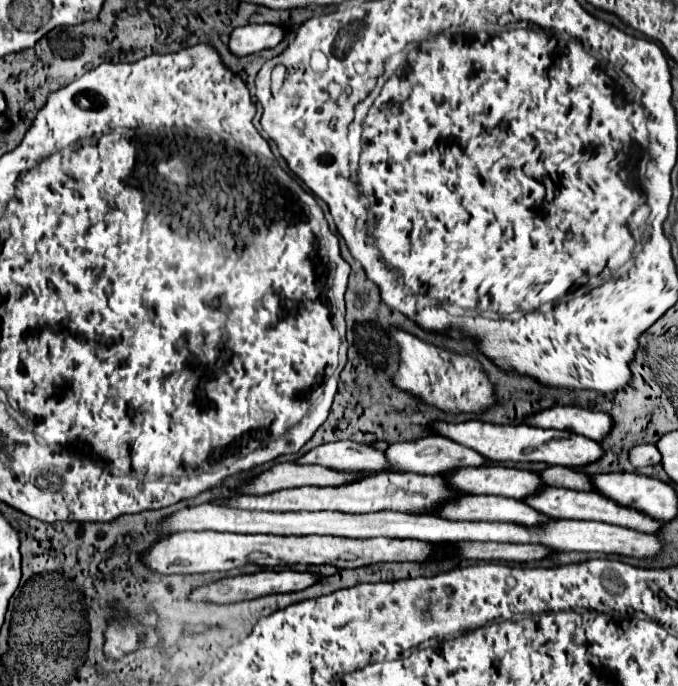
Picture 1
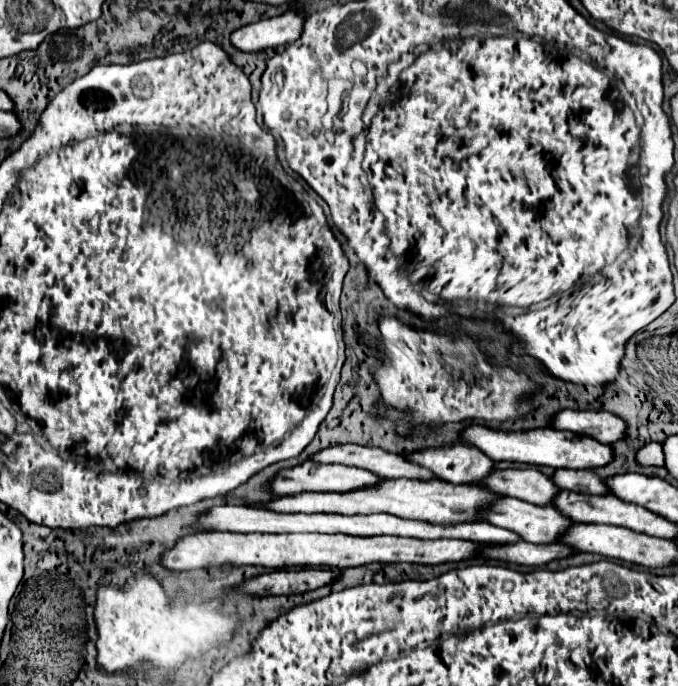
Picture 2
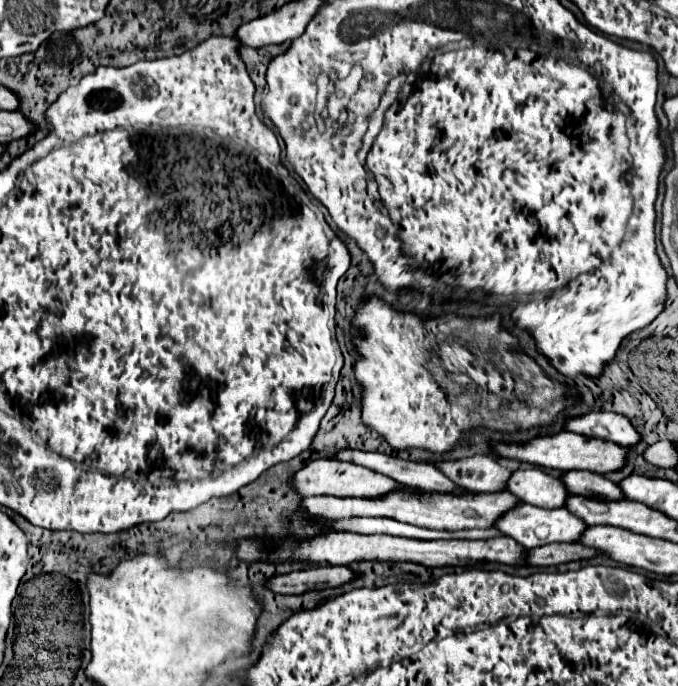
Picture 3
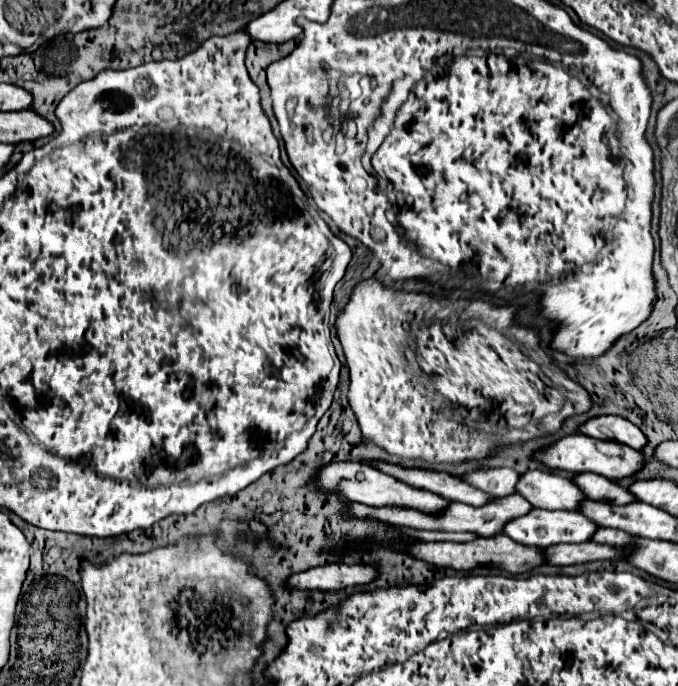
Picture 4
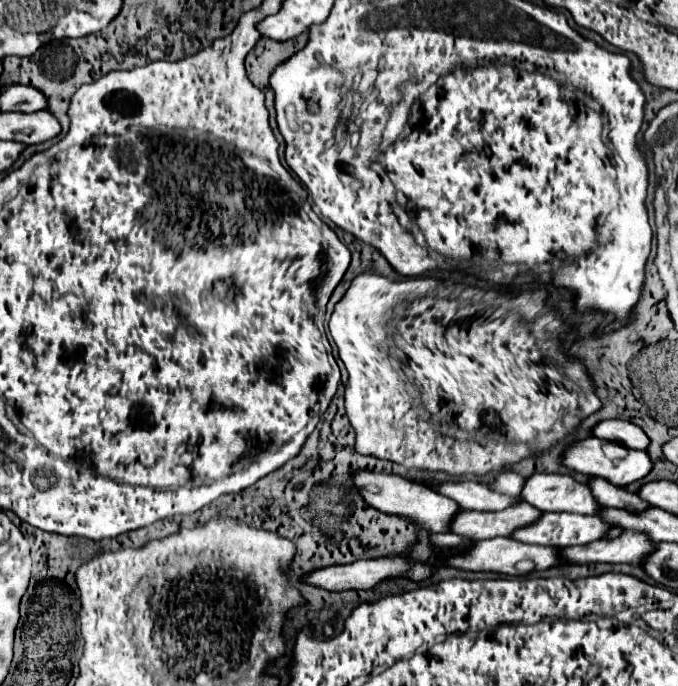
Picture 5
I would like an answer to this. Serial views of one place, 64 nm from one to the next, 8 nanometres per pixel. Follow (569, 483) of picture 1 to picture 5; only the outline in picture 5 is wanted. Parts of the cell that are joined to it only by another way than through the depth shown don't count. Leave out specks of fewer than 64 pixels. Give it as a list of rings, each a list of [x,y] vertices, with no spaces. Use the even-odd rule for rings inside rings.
[[[592,478],[590,480],[590,490],[594,498],[608,508],[624,508],[626,512],[644,512],[648,510],[648,502],[644,502],[638,494],[632,494],[624,488],[618,488],[602,478]]]

